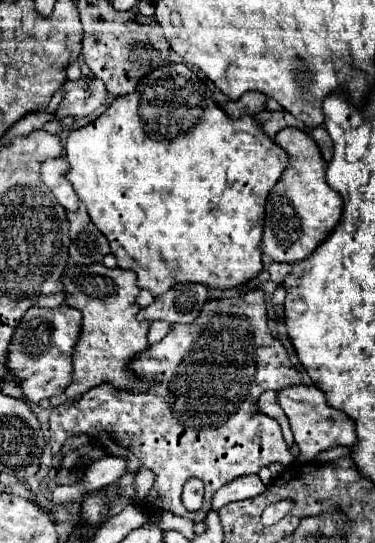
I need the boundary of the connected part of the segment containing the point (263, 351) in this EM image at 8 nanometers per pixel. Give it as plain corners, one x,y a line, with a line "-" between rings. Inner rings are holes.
260,289
250,291
242,297
232,299
218,299
210,301
202,307
202,313
198,319
190,325
174,325
170,333
156,345
150,345
144,353
136,355
130,361
128,371
140,379
152,381
150,389
144,393
130,393
122,391
114,385
98,385
84,393
80,399
68,401
64,405
58,405
50,411
50,447
52,447
52,467
58,469
62,463
62,447
66,439
88,435
90,439
96,439
98,445
106,449
108,455
126,459
126,473
118,479
116,487
120,489
120,495
124,499
130,499
138,507
142,507
148,515
156,515
162,511
188,517
194,523
204,521
210,513
210,501
212,495
228,485
230,481
242,477
242,475
256,475
260,467
266,467
271,463
289,465
295,457
289,452
284,441
280,425
256,411
258,397
266,391
280,391
290,385
300,383
300,373
292,367
286,349
278,339
272,337
268,331
268,317
266,317
266,295
-
138,469
150,469
156,475
156,483
148,497
138,503
136,501
136,483
134,477
-
190,477
198,477
206,485
204,505
200,511
190,513
184,509
180,495
182,487

